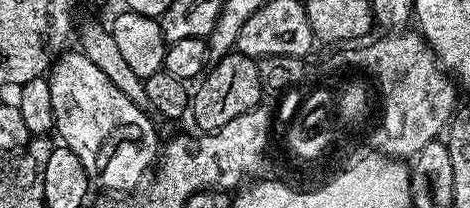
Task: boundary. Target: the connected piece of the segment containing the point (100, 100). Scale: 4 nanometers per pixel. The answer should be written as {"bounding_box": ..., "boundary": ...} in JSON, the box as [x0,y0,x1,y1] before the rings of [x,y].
{"bounding_box":[48,52,160,192],"boundary":[[[66,52],[53,63],[48,74],[50,95],[52,96],[52,112],[54,113],[54,130],[59,134],[61,145],[76,152],[80,156],[80,164],[84,164],[84,172],[88,172],[91,183],[102,192],[134,192],[142,182],[146,173],[155,169],[160,158],[160,142],[158,146],[158,130],[154,127],[155,119],[147,111],[141,110],[92,60],[88,60],[81,52]]]}

